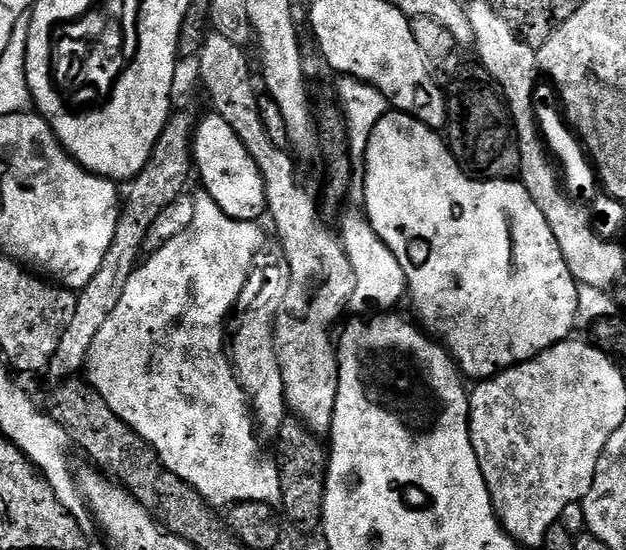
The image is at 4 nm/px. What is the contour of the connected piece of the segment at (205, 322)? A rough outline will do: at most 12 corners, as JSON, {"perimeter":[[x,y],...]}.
{"perimeter":[[195,200],[93,344],[96,392],[210,507],[276,506],[225,345],[258,226]]}

